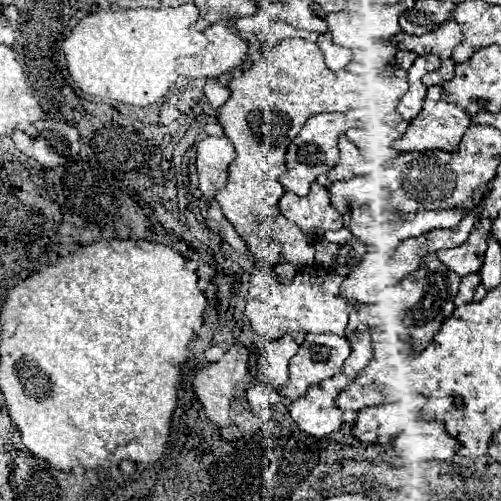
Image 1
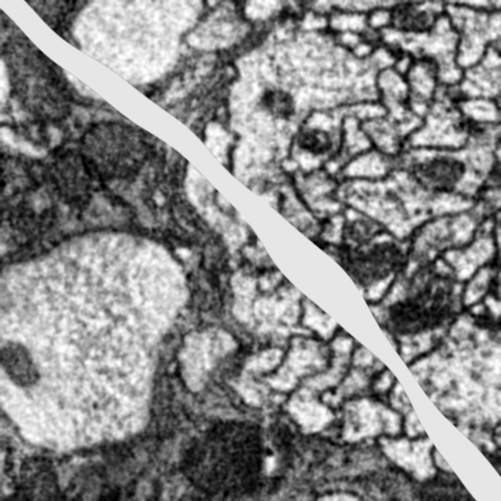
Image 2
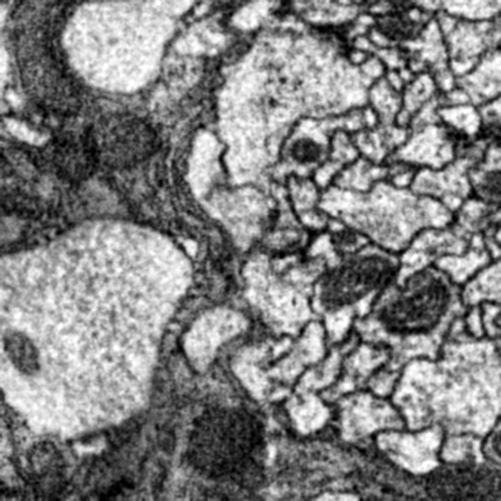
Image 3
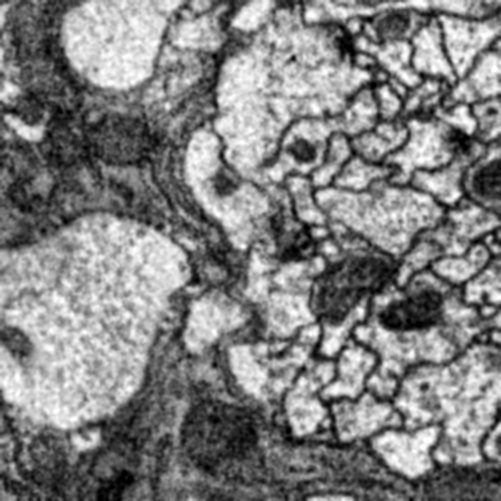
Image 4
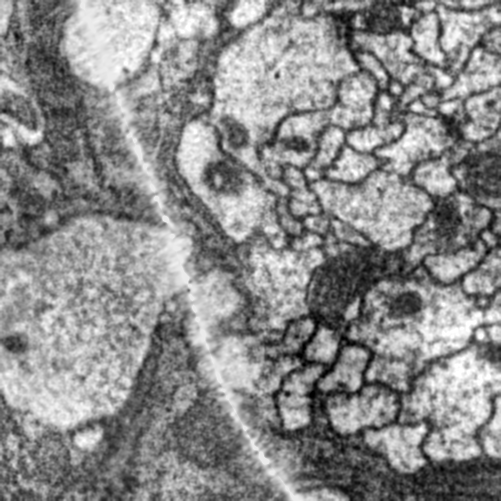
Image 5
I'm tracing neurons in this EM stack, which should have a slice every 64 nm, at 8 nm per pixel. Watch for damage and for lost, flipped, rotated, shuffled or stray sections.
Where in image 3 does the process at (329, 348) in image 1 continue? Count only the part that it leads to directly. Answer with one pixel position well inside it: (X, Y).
(312, 348)

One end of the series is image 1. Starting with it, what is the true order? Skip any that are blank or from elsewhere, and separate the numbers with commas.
1, 2, 3, 4, 5

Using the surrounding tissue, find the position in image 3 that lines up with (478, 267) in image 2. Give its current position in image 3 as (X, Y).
(474, 271)

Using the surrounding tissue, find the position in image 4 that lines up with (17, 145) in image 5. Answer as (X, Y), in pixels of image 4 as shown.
(14, 138)

